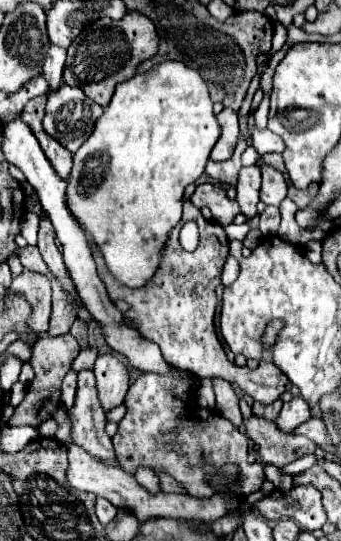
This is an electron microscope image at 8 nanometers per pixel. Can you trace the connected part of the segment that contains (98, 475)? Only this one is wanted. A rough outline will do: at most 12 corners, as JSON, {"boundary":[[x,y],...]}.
{"boundary":[[68,447],[68,483],[110,499],[138,523],[213,522],[234,501],[150,493],[134,475]]}

